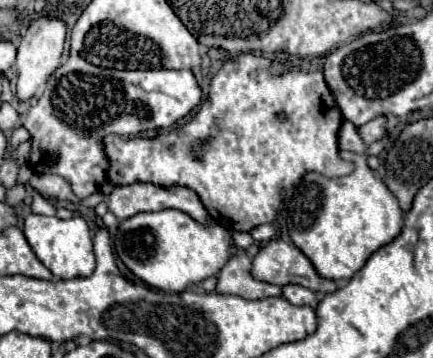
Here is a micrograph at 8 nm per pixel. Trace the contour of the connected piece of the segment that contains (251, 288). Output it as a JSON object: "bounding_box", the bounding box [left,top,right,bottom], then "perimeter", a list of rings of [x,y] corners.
{"bounding_box":[217,253,281,299],"perimeter":[[[241,253],[233,255],[217,275],[217,293],[239,295],[243,299],[261,299],[281,295],[281,287],[251,277],[251,257]]]}

